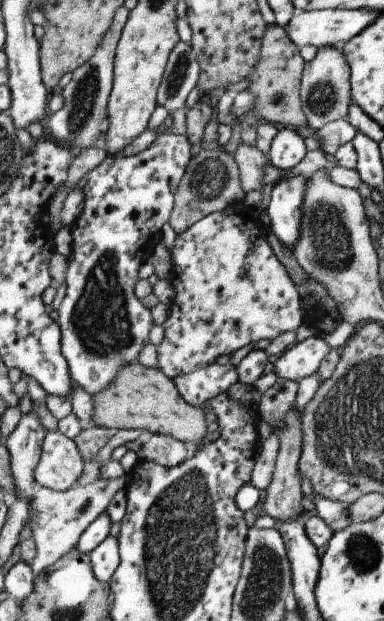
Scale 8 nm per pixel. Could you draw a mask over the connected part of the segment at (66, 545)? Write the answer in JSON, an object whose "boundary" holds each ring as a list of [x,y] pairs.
{"boundary":[[[125,474],[118,479],[97,479],[88,485],[75,486],[67,492],[54,491],[37,486],[32,497],[30,526],[32,538],[38,548],[37,556],[31,563],[36,576],[46,568],[51,568],[62,556],[78,546],[87,527],[107,511],[115,495],[127,486]]]}

